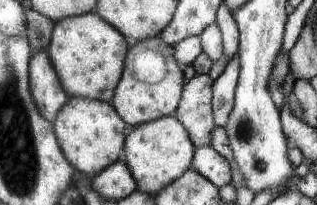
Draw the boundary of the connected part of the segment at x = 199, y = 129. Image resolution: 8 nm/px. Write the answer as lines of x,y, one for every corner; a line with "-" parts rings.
197,74
185,85
174,115
186,128
195,147
209,145
215,128
213,116
213,85
209,74

